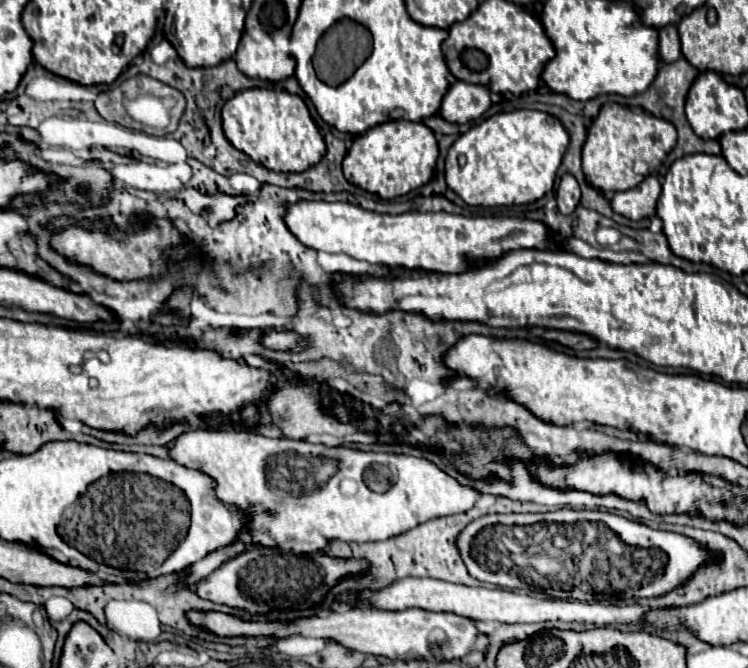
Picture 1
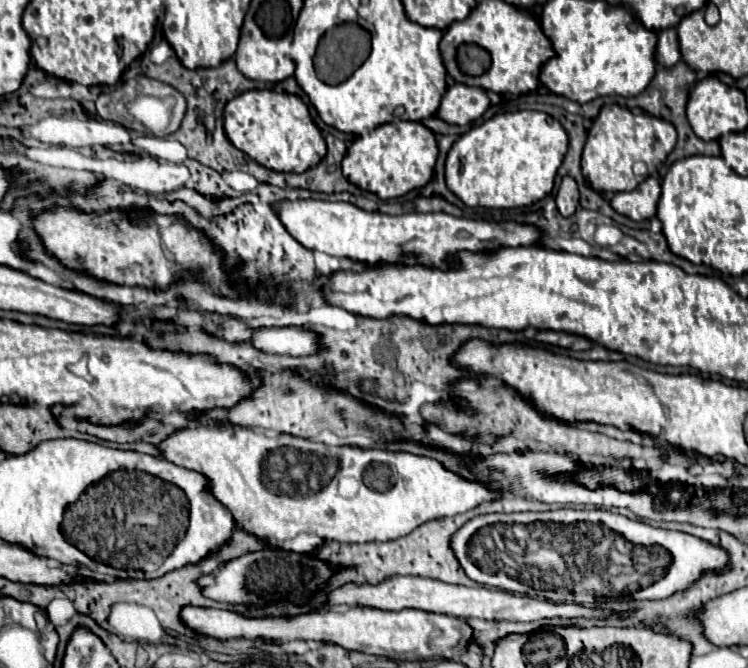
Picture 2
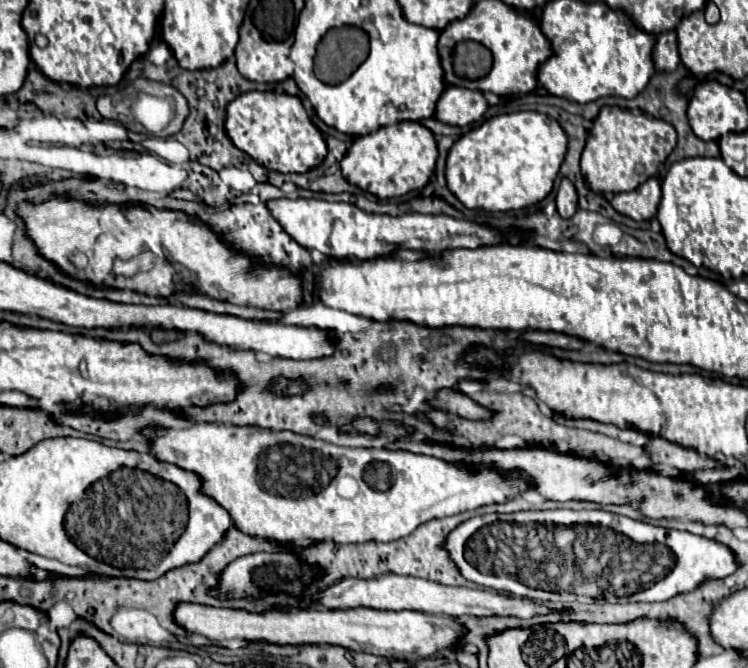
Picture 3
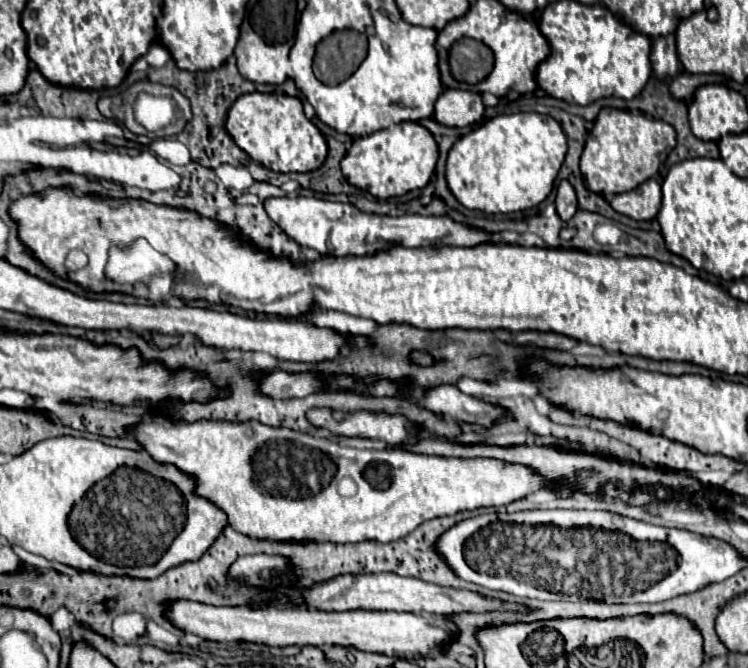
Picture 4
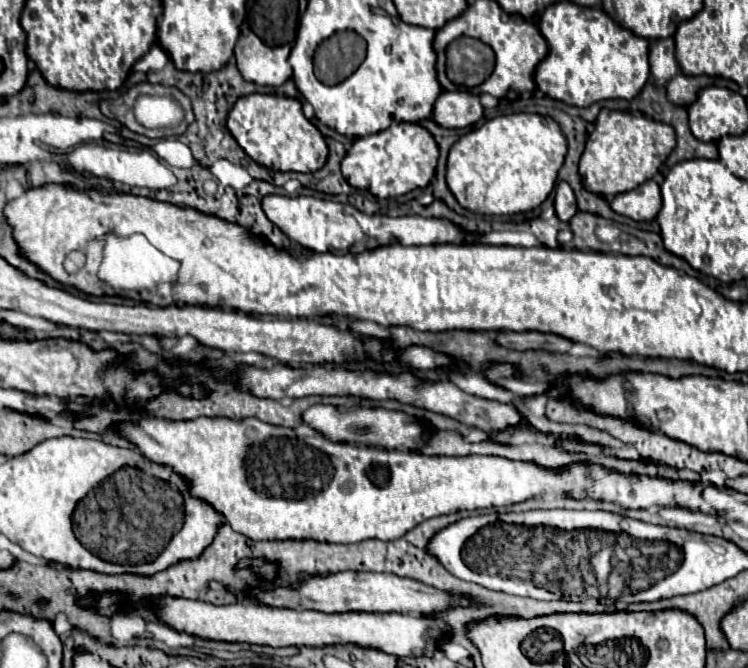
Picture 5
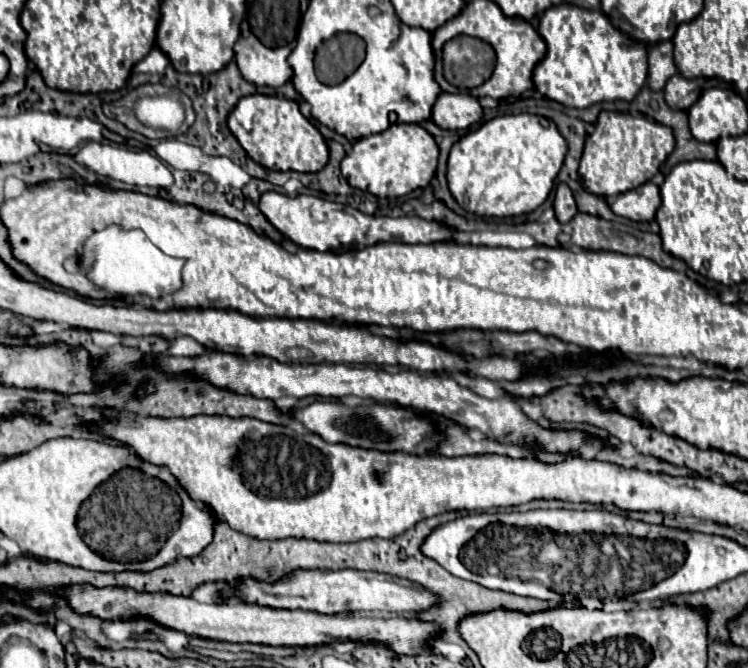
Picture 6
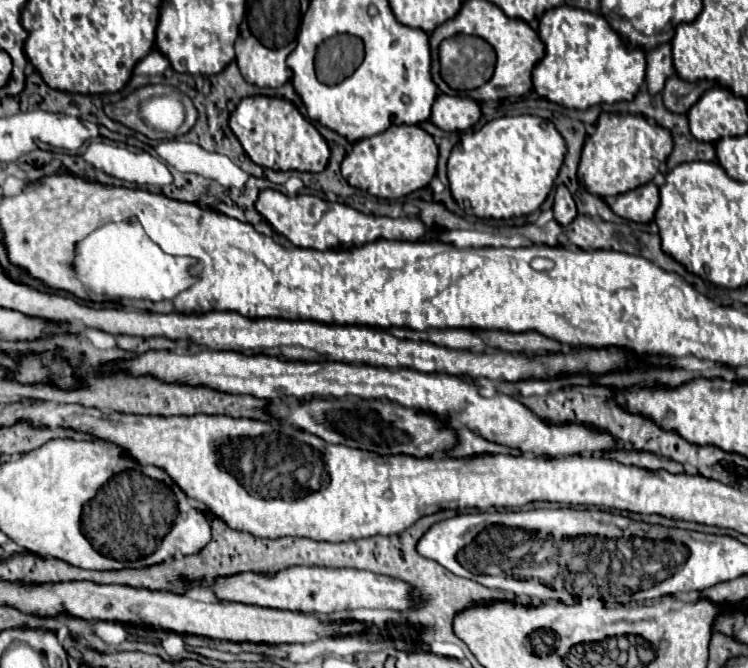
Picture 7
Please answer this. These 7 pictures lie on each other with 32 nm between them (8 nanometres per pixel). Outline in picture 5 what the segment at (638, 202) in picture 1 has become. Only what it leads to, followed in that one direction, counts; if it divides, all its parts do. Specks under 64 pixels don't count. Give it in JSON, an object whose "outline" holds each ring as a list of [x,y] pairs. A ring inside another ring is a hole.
{"outline":[[[648,180],[630,192],[616,194],[610,206],[614,212],[632,220],[654,220],[662,206],[660,186],[654,180]]]}

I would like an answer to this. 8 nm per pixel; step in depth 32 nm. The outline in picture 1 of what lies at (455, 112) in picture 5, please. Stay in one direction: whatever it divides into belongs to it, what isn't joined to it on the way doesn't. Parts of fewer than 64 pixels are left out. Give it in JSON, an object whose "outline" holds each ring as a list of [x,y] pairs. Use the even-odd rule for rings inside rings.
{"outline":[[[454,82],[440,106],[440,116],[454,124],[466,124],[480,118],[490,108],[490,90],[482,84]]]}

